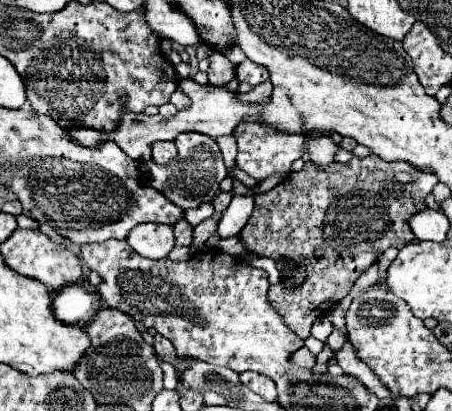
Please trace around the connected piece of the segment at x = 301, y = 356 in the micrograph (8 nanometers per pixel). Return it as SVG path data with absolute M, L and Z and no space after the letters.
M303 346L303 348L299 348L297 352L293 352L293 354L289 356L289 362L291 362L293 366L299 366L299 368L313 368L315 356Z

